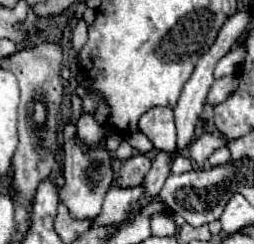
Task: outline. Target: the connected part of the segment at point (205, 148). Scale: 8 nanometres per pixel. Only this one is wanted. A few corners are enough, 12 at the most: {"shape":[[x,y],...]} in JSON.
{"shape":[[204,132],[190,146],[190,156],[204,164],[226,140]]}

